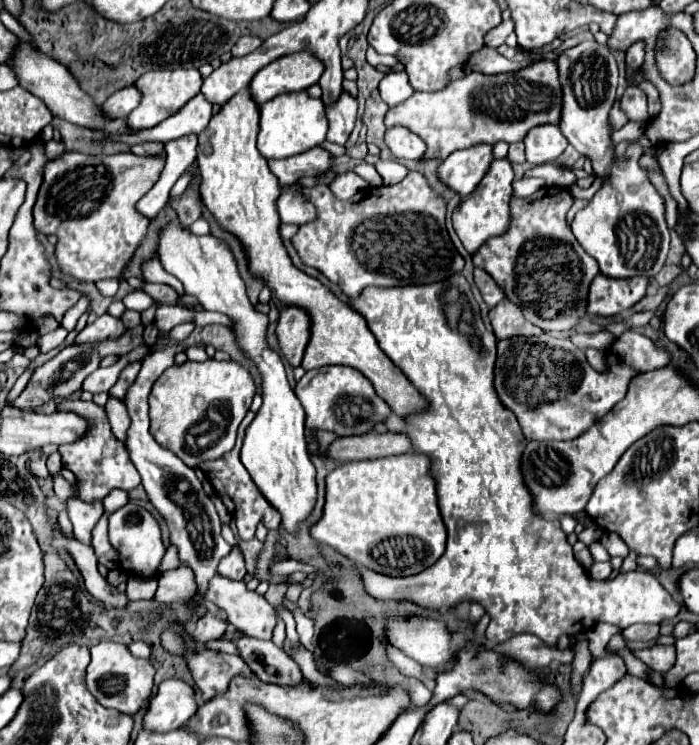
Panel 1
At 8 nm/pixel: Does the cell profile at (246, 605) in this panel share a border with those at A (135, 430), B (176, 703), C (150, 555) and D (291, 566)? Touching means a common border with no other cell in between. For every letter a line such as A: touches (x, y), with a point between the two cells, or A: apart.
A: touches (208, 586)
B: apart
C: apart
D: apart

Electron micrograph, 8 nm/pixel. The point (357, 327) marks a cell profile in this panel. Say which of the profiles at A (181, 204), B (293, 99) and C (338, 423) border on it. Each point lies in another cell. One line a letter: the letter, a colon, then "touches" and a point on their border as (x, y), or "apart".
A: touches (200, 185)
B: touches (257, 136)
C: touches (362, 374)

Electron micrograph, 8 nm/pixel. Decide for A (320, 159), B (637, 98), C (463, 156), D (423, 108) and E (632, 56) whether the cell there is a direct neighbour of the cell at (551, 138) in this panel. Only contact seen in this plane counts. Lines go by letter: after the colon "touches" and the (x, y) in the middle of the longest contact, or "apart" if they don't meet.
A: apart
B: apart
C: apart
D: touches (539, 126)
E: apart

